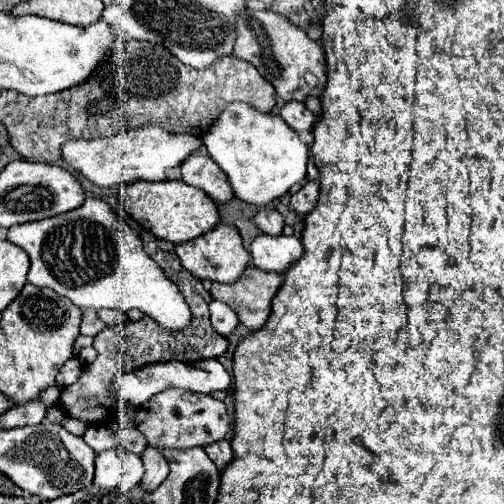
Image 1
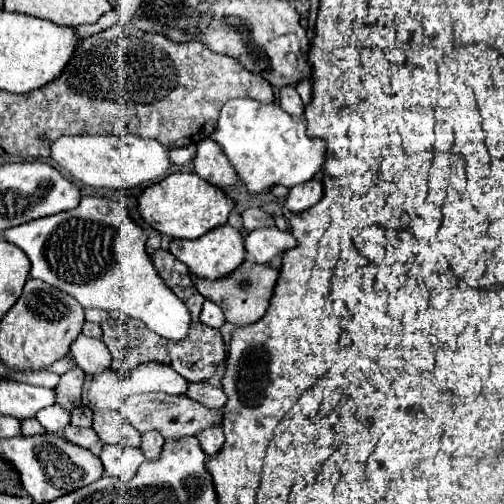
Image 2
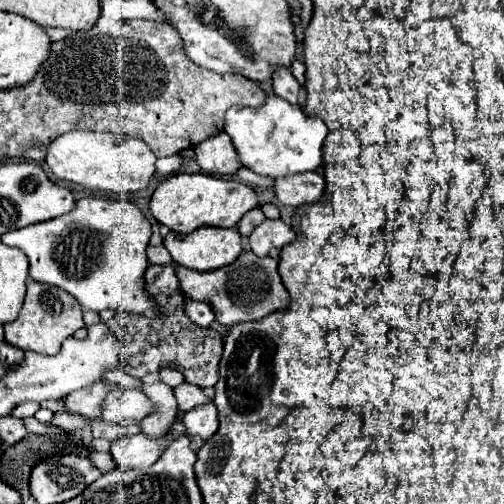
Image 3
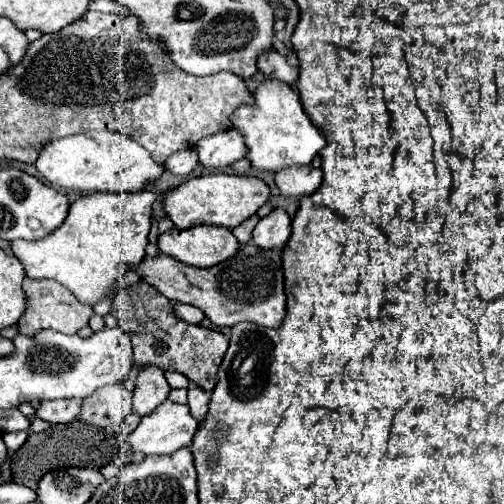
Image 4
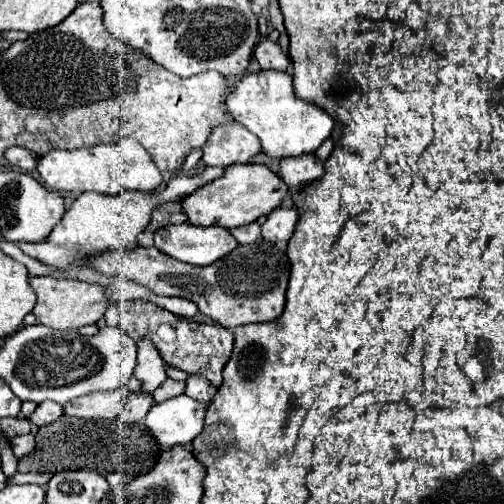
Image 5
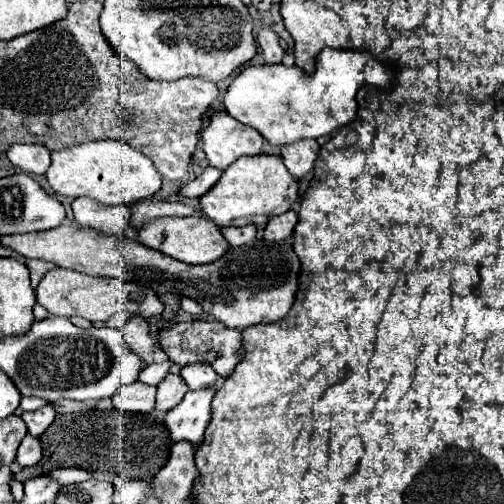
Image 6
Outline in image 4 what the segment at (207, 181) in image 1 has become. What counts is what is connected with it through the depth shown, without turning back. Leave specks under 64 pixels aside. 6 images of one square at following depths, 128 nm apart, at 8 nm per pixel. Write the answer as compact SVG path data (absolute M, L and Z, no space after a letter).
M232 128L218 134L210 134L196 144L198 158L206 168L224 168L240 158L246 158L248 148L244 136Z

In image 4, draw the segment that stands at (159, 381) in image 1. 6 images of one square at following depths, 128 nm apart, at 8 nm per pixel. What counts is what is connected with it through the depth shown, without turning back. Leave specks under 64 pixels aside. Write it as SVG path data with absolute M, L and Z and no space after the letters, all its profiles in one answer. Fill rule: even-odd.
M168 370L168 372L166 372L166 380L168 380L170 388L188 388L188 386L190 386L190 380L188 380L184 374L180 374L180 372ZM46 400L46 402L40 402L36 416L50 424L72 422L80 414L80 404L82 400Z

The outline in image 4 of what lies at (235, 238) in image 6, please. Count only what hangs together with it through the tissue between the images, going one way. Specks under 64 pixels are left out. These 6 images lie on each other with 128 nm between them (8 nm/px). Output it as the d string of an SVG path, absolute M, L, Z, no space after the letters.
M254 214L254 216L250 216L248 220L244 220L238 228L234 228L234 236L238 238L240 244L246 244L246 242L252 238L252 230L254 230L256 224L258 224L258 216Z

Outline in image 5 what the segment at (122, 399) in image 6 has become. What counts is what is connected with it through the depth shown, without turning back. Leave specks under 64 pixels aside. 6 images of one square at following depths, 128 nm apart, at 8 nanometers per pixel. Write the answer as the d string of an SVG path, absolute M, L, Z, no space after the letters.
M130 392L128 394L128 402L124 406L124 410L120 412L120 420L122 422L142 422L146 418L146 414L150 412L154 404L152 394L148 396L148 392Z

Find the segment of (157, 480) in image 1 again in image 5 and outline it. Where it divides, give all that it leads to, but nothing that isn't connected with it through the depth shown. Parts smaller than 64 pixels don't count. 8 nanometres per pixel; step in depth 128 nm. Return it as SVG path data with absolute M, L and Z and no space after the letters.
M140 338L136 342L136 348L138 348L138 364L134 368L134 376L144 384L142 392L154 392L166 378L162 356L154 348L154 344L146 338Z

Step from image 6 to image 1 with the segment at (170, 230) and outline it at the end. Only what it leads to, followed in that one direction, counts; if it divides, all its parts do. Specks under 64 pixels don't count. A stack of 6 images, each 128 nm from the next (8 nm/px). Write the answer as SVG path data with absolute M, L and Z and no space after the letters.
M218 224L216 228L202 234L200 238L176 244L174 250L188 272L192 272L200 280L210 280L210 282L234 282L250 264L250 254L242 246L242 238L238 230L228 224Z

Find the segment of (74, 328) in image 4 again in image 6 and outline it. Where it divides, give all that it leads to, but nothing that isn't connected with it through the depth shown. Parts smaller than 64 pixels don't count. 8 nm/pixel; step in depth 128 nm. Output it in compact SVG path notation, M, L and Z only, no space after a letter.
M56 268L44 274L36 288L36 300L54 316L72 316L78 314L90 322L106 322L116 312L130 312L134 316L142 316L144 320L152 320L164 312L164 304L156 292L150 288L144 288L134 282L124 282L116 278L94 278L82 272Z

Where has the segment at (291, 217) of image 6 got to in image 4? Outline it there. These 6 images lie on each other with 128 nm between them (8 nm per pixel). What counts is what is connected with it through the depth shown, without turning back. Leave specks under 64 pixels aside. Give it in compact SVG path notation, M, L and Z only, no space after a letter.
M274 208L268 216L260 218L254 228L254 242L260 248L274 248L284 246L292 234L292 218L286 210Z

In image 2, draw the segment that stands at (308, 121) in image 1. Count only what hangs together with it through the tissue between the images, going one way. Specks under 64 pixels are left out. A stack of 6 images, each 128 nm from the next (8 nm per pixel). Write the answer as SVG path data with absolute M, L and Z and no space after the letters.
M294 86L280 88L280 106L284 108L284 112L288 112L294 118L300 118L304 114L304 104Z

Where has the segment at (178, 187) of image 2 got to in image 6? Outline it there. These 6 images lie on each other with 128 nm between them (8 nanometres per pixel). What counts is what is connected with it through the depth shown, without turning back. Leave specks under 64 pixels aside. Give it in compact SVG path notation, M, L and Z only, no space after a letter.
M260 154L236 160L216 182L216 186L200 198L202 212L218 226L264 226L268 218L280 216L300 198L300 180L288 172L282 156Z

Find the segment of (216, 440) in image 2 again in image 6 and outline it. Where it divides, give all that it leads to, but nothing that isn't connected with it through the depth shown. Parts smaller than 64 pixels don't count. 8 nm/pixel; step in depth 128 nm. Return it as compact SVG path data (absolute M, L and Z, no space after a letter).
M200 360L198 364L188 364L182 368L180 376L184 378L184 382L188 384L190 390L196 390L196 388L202 388L202 386L208 386L208 384L214 384L218 374L214 372L212 364L206 362L206 360Z

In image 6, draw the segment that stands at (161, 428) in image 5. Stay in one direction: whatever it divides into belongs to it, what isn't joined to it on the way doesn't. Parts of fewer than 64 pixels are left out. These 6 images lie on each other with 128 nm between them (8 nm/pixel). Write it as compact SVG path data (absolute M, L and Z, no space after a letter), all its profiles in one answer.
M214 386L190 390L186 392L186 396L176 408L164 414L164 424L168 426L170 438L174 442L178 440L188 440L192 444L204 442L204 430L210 418L210 412L208 412L210 400L214 394L216 394Z

